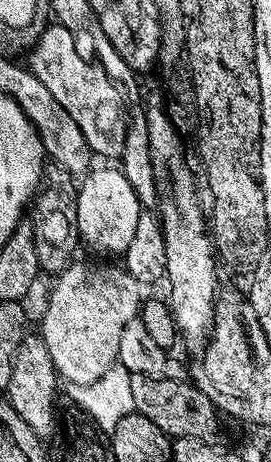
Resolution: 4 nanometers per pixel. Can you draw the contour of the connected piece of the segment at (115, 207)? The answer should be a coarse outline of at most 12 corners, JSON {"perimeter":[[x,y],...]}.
{"perimeter":[[119,169],[76,189],[76,230],[100,253],[123,253],[142,202]]}

